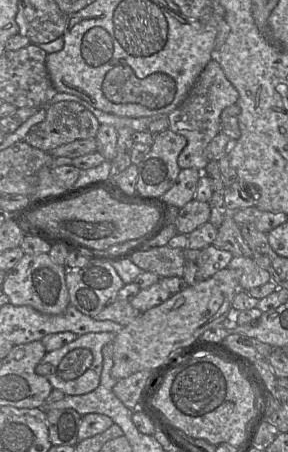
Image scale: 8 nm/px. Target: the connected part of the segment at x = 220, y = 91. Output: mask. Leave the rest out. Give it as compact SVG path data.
M216 57L212 58L201 72L186 98L170 114L167 115L169 129L186 138L185 148L178 156L180 169L194 168L203 172L208 160L205 156L205 148L211 140L220 132L220 116L222 111L237 104L238 91L226 78Z

